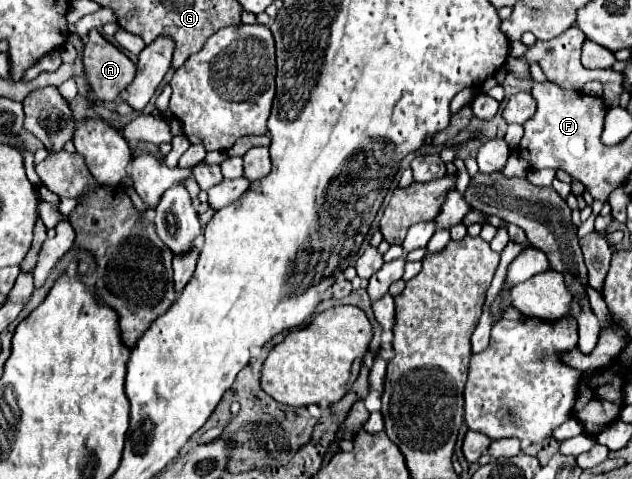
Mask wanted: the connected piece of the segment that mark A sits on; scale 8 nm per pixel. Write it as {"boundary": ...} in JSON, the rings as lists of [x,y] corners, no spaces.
{"boundary":[[[91,31],[83,49],[83,65],[89,87],[99,101],[115,101],[135,79],[137,69],[137,65],[99,31]]]}

